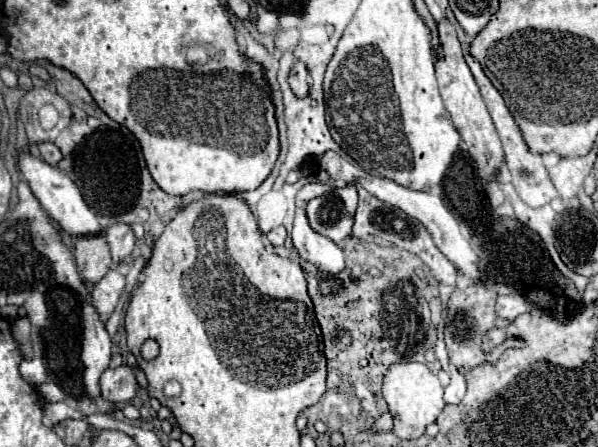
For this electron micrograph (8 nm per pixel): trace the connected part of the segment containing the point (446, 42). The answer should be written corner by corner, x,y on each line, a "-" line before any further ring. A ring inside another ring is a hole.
443,19
437,23
437,35
439,35
439,45
437,45
437,59
435,59
435,71
437,71
437,79
439,79
439,89
441,89
441,97
443,103
447,107
447,111
451,113
453,125
457,127
471,159
477,165
479,177
489,181
501,167
501,163
505,161
505,153
499,141
499,135
495,131
495,125
489,117
489,111
485,107
485,101
479,93
479,87
473,79
471,69
467,67
463,53
461,53
461,45
455,33
453,23
449,23
449,19

